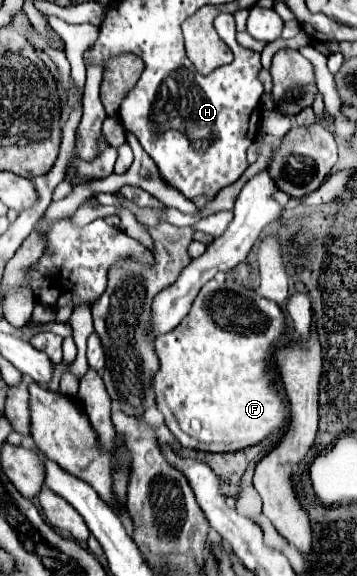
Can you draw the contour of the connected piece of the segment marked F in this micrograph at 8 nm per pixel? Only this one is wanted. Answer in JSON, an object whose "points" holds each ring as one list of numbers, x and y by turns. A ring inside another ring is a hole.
{"points":[[226,276,224,282,212,280,212,286,204,286,200,290,190,314,176,330,156,338,154,348,160,360,160,368,152,378,156,406,162,412,170,432,184,448,204,452,236,452,254,446,272,432,284,428,286,406,272,382,272,352,276,350,284,330,284,314,276,302,262,298,254,290,238,284,232,276]]}

